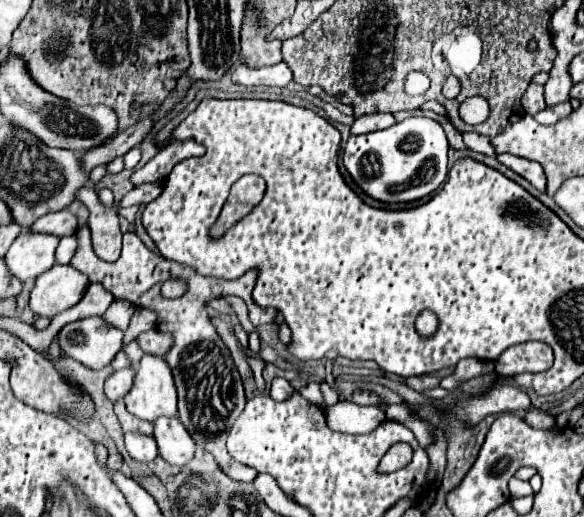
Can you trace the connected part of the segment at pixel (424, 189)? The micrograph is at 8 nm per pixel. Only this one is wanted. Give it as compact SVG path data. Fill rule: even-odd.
M409 117L389 129L351 135L343 149L343 165L365 195L375 201L399 205L427 197L447 175L447 137L443 127L427 117Z

